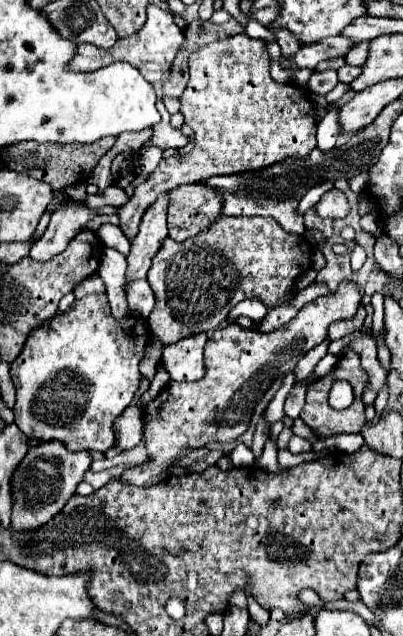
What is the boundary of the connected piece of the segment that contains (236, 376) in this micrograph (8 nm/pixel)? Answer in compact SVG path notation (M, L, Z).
M344 279L334 293L306 303L290 323L272 333L258 333L256 329L244 331L234 323L226 329L216 329L206 343L206 375L196 383L170 381L162 389L162 395L144 407L144 439L152 459L128 469L122 475L122 481L136 487L152 487L164 481L164 475L168 479L166 471L176 459L182 459L212 441L230 443L238 439L248 429L252 411L272 381L284 377L284 373L296 367L306 351L320 345L326 339L332 321L352 319L358 307L360 289L352 279Z

